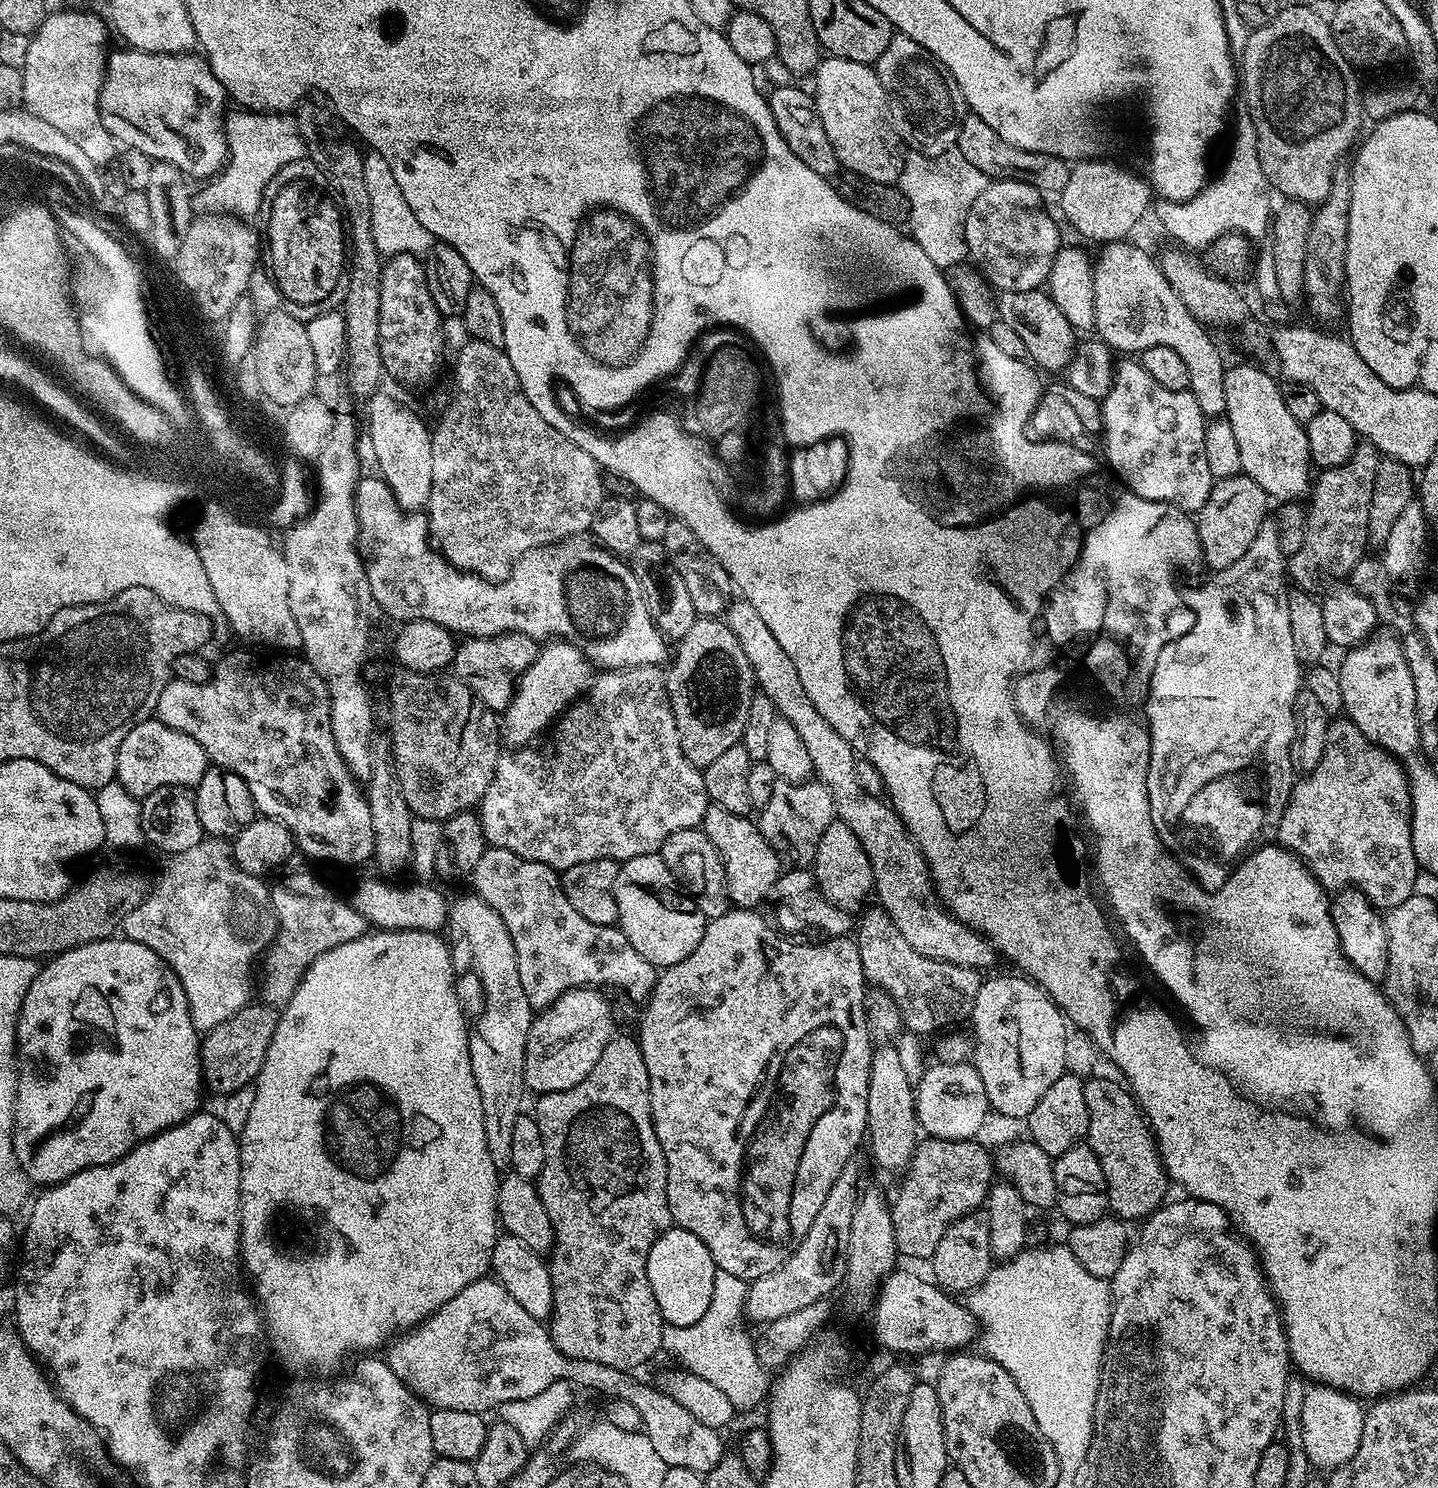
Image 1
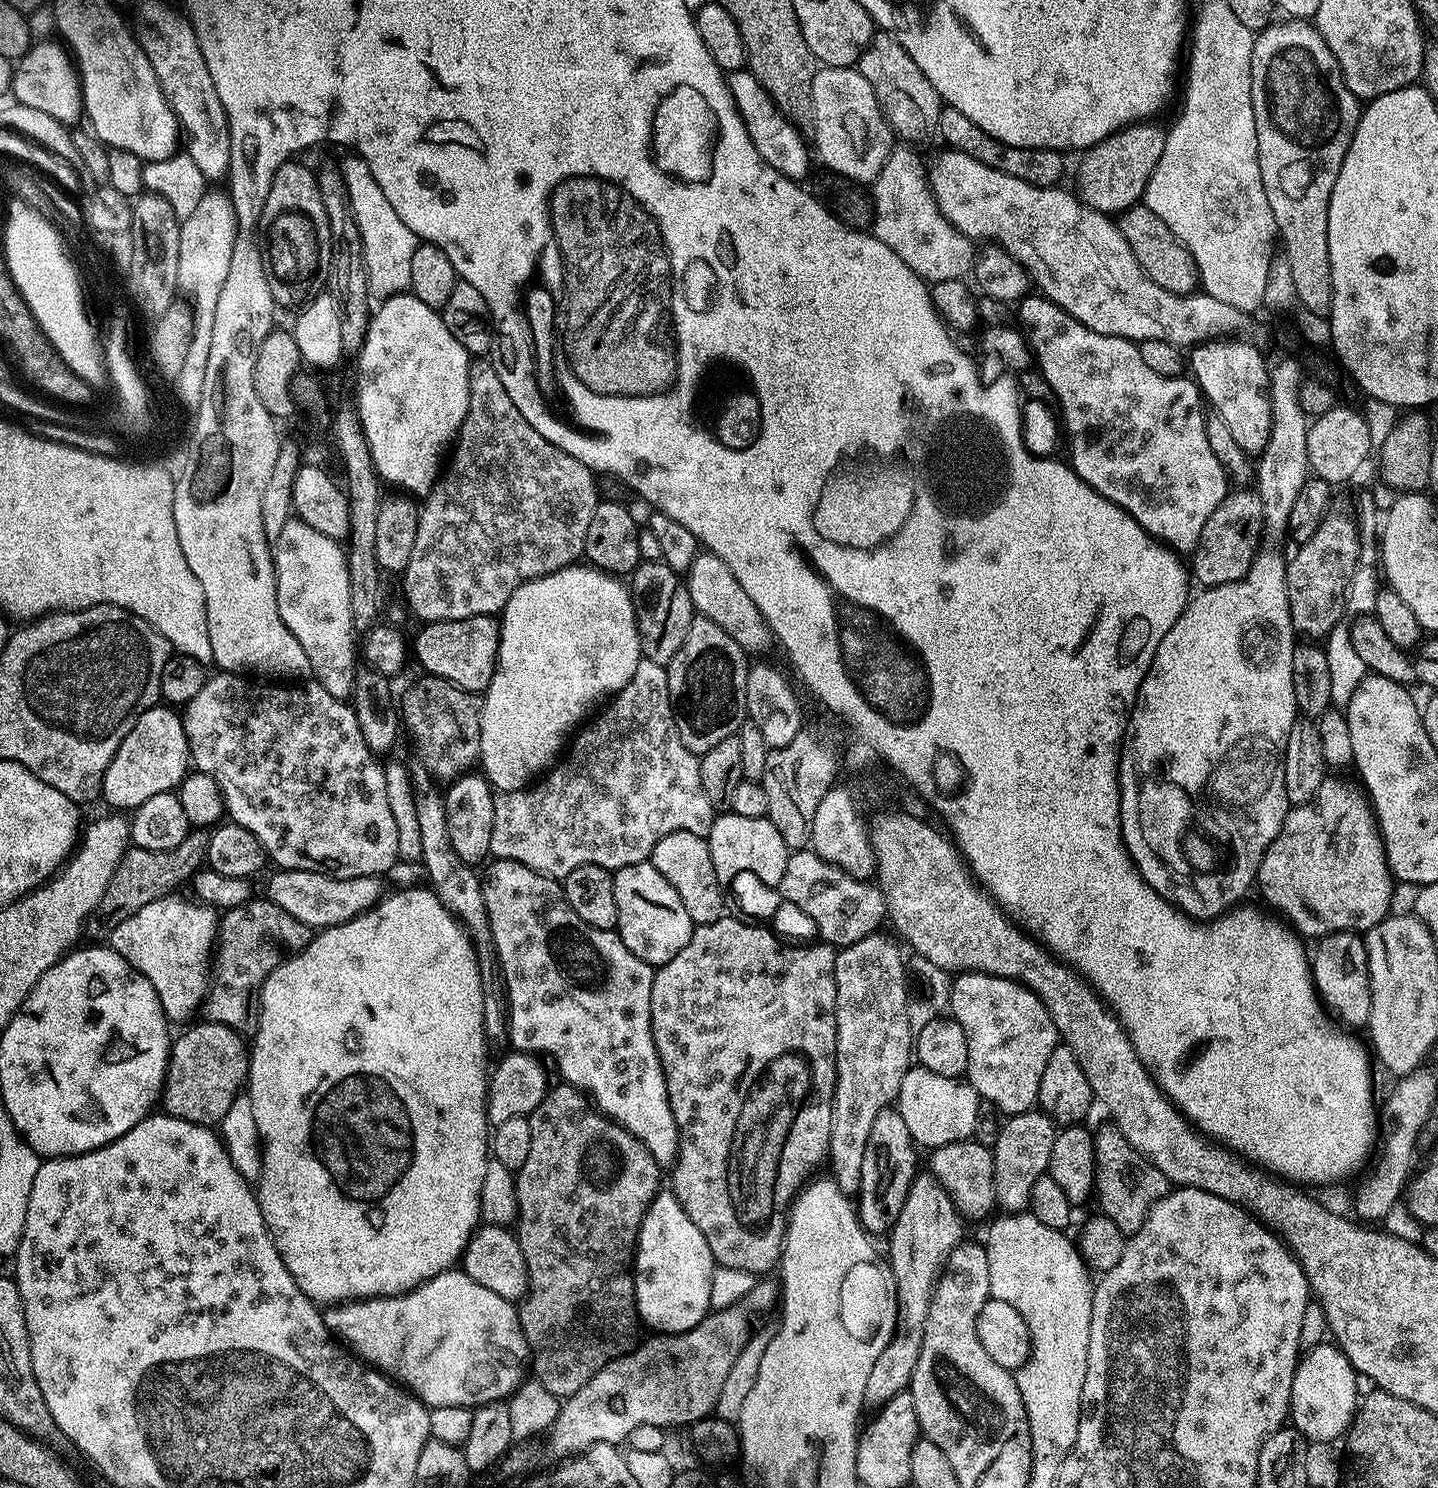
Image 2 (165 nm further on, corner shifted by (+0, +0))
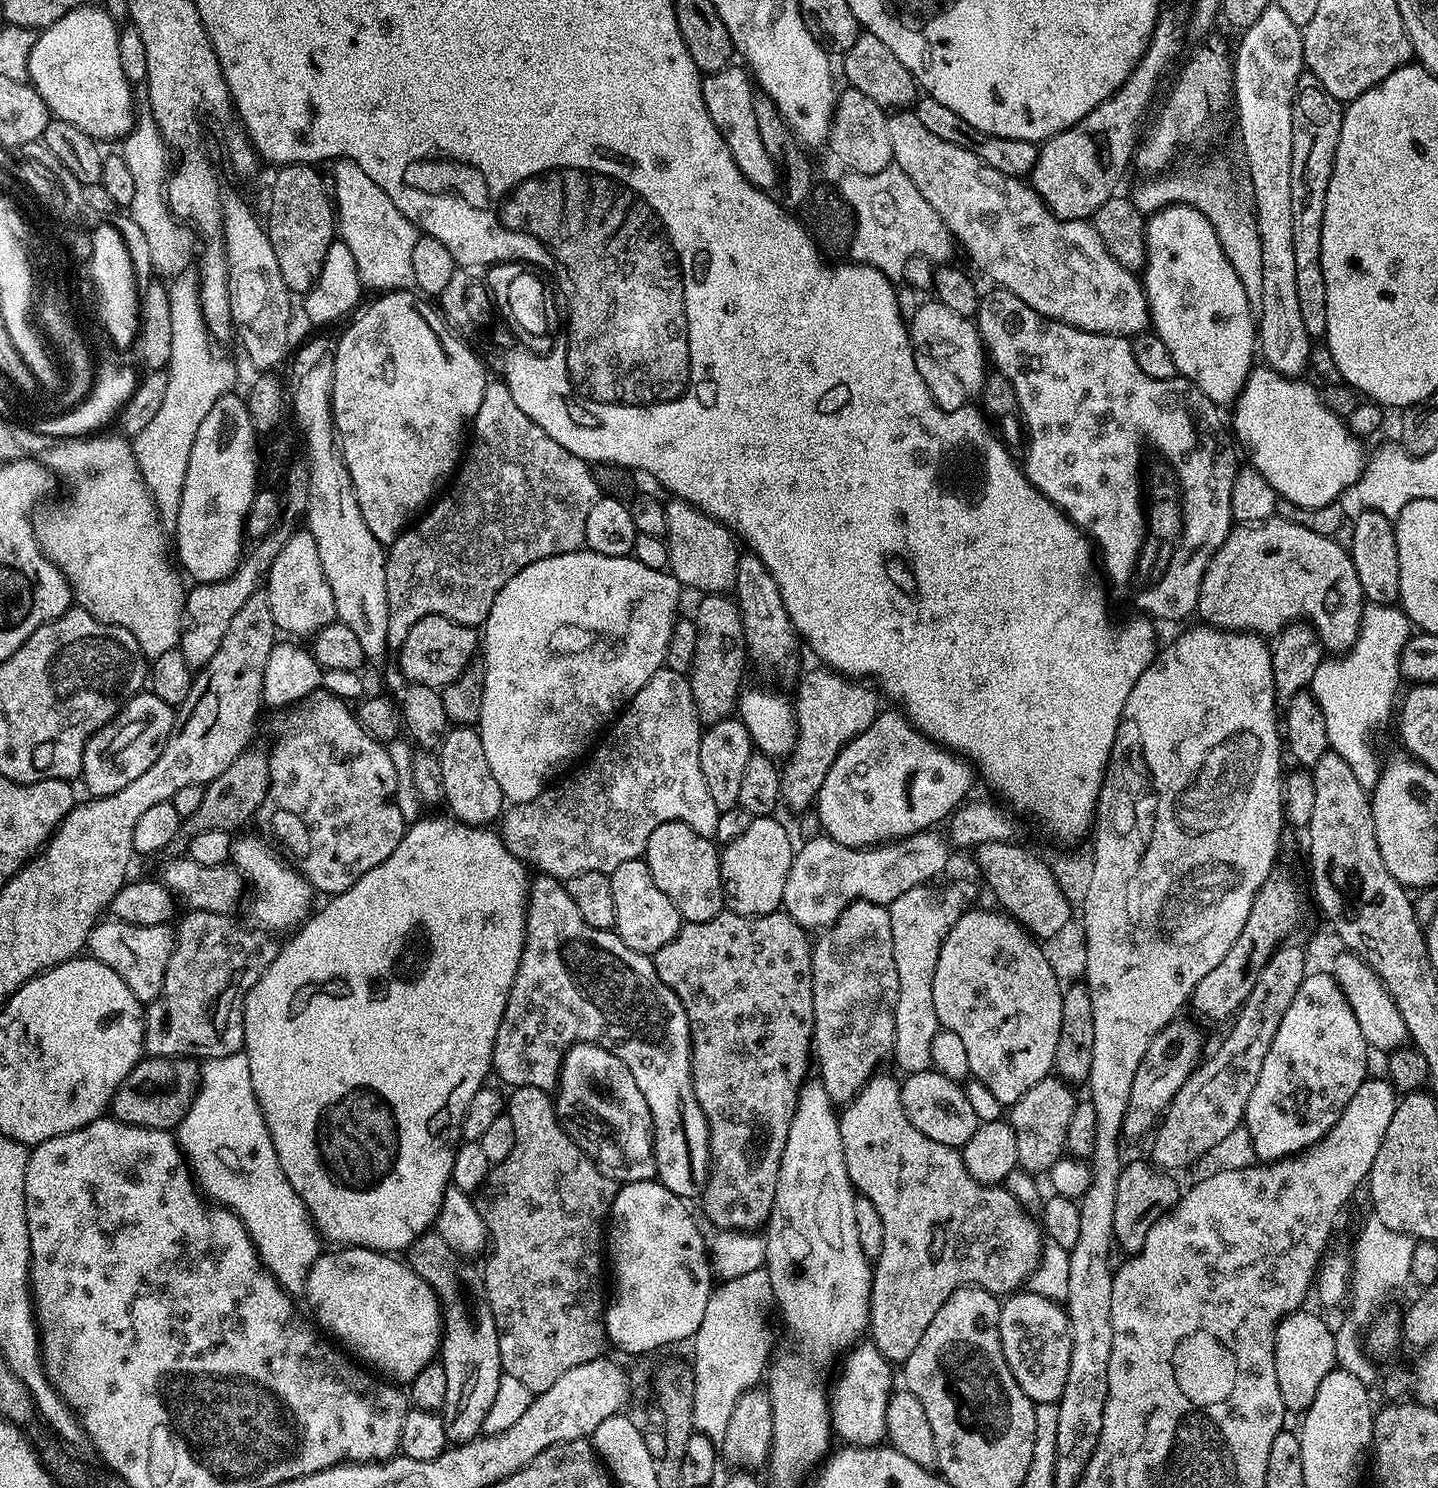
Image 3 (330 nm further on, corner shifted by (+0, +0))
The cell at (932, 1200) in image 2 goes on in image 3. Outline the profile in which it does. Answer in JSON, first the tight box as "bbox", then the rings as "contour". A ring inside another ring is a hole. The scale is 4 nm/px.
{"bbox":[839,1075,1042,1366],"contour":[[[874,1075],[860,1087],[860,1093],[855,1098],[843,1105],[842,1111],[839,1113],[842,1154],[846,1158],[846,1174],[850,1178],[853,1189],[859,1195],[865,1196],[874,1206],[874,1210],[878,1210],[878,1215],[882,1217],[882,1254],[876,1259],[872,1269],[872,1289],[868,1307],[870,1343],[896,1366],[903,1365],[904,1361],[910,1358],[910,1354],[914,1354],[914,1346],[918,1346],[922,1334],[926,1334],[926,1326],[930,1326],[934,1314],[938,1314],[938,1310],[942,1310],[942,1302],[946,1302],[946,1298],[950,1298],[950,1294],[954,1294],[959,1288],[975,1286],[985,1288],[987,1292],[991,1292],[997,1298],[1004,1298],[1023,1289],[1038,1266],[1042,1247],[1042,1229],[1039,1223],[1033,1217],[1032,1220],[1028,1217],[1031,1216],[1029,1209],[1021,1206],[1007,1188],[978,1182],[970,1174],[970,1170],[966,1170],[966,1162],[961,1149],[942,1146],[942,1142],[934,1142],[934,1138],[926,1138],[926,1134],[922,1134],[913,1126],[910,1118],[906,1118],[906,1110],[902,1110],[900,1086],[901,1081],[895,1080],[892,1076]]]}

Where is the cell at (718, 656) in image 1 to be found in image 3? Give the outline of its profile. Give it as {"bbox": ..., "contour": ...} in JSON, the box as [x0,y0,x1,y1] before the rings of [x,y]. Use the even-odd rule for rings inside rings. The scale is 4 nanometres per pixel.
{"bbox":[686,594,746,726],"contour":[[[704,594],[699,597],[700,605],[696,608],[696,649],[692,652],[692,669],[687,669],[686,675],[688,677],[688,685],[694,694],[694,706],[696,712],[700,716],[701,725],[707,726],[709,724],[716,724],[720,720],[729,719],[737,711],[742,685],[740,683],[744,680],[744,660],[746,661],[746,649],[744,647],[744,627],[740,622],[740,609],[737,608],[735,599],[728,594]]]}

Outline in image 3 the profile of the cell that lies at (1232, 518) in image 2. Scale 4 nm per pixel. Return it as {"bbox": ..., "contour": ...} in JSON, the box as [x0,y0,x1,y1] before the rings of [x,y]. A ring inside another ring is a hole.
{"bbox":[1196,518,1366,654],"contour":[[[1283,518],[1265,520],[1263,524],[1233,527],[1232,532],[1226,538],[1226,542],[1222,542],[1222,546],[1215,554],[1213,554],[1211,562],[1208,563],[1208,566],[1204,571],[1204,578],[1202,580],[1202,586],[1200,587],[1200,597],[1196,603],[1196,612],[1198,613],[1198,616],[1201,616],[1201,618],[1204,619],[1201,621],[1203,621],[1205,625],[1213,628],[1254,632],[1265,638],[1275,637],[1277,634],[1283,632],[1289,624],[1307,621],[1307,623],[1315,628],[1321,644],[1324,645],[1329,653],[1343,654],[1347,652],[1360,633],[1360,623],[1362,622],[1362,614],[1364,613],[1364,605],[1366,601],[1362,594],[1362,586],[1358,582],[1358,570],[1354,570],[1352,553],[1345,547],[1345,545],[1343,548],[1338,541],[1339,539],[1331,536],[1314,534],[1314,530],[1306,530],[1306,526],[1296,524],[1292,520]]]}

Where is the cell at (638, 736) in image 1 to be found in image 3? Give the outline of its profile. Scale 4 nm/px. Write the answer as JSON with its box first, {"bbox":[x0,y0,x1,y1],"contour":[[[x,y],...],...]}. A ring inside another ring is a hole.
{"bbox":[498,666,722,882],"contour":[[[671,666],[659,668],[650,678],[650,682],[646,682],[646,686],[642,686],[642,690],[638,690],[638,694],[634,694],[634,698],[628,701],[623,711],[615,717],[615,724],[616,729],[613,730],[612,737],[600,749],[597,747],[579,765],[581,768],[577,772],[570,773],[568,777],[565,775],[563,778],[557,779],[555,783],[545,788],[542,794],[538,794],[538,798],[534,798],[525,804],[512,804],[503,813],[502,819],[498,824],[498,831],[500,837],[504,839],[505,846],[510,850],[512,856],[523,860],[525,865],[531,866],[533,869],[536,867],[535,871],[537,873],[545,876],[553,876],[555,880],[561,882],[569,880],[574,874],[582,874],[586,870],[598,870],[599,872],[610,874],[618,866],[622,866],[622,862],[641,859],[646,850],[646,842],[650,838],[650,834],[654,834],[654,830],[658,826],[662,826],[666,822],[674,822],[675,820],[682,822],[686,826],[690,826],[698,834],[709,838],[715,837],[718,830],[718,818],[722,810],[716,805],[714,798],[710,798],[710,789],[706,787],[706,778],[702,778],[702,762],[698,758],[702,725],[700,716],[697,714],[696,707],[694,706],[694,694],[688,685],[687,675],[683,671],[675,672]]]}

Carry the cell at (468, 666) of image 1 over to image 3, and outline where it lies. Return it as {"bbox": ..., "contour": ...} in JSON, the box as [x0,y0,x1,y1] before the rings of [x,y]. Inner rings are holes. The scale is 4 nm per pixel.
{"bbox":[398,616,478,690],"contour":[[[427,616],[406,634],[406,642],[398,649],[400,673],[405,681],[439,690],[457,680],[470,667],[475,652],[477,655],[478,632],[475,627],[459,624],[445,616]]]}

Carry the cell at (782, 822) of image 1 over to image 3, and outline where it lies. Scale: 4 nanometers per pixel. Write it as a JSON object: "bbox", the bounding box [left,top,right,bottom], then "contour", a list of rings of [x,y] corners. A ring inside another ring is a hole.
{"bbox":[780,666,878,811],"contour":[[[815,666],[796,684],[794,711],[796,714],[796,734],[788,761],[782,764],[780,773],[780,799],[794,811],[811,809],[816,803],[822,782],[834,766],[834,758],[854,737],[874,722],[878,715],[875,687],[867,688],[867,683],[842,676],[823,666]]]}

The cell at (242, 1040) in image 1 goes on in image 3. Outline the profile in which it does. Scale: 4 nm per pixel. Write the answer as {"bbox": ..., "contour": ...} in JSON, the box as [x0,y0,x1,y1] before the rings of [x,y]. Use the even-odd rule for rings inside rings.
{"bbox":[110,1057,201,1131],"contour":[[[145,1057],[112,1096],[110,1112],[123,1124],[173,1131],[188,1113],[200,1086],[201,1065],[193,1057]]]}

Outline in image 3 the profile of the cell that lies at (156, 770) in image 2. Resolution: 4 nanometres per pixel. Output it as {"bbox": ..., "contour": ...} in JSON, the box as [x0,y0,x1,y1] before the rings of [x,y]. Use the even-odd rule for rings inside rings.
{"bbox":[82,690,173,798],"contour":[[[141,690],[131,696],[120,713],[86,742],[82,781],[88,787],[87,795],[92,798],[109,796],[122,790],[122,786],[130,786],[134,778],[146,774],[146,770],[158,762],[158,754],[162,754],[162,746],[166,746],[173,727],[173,705],[162,702],[162,698],[150,690]]]}

